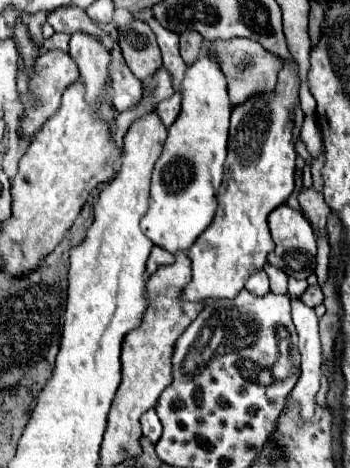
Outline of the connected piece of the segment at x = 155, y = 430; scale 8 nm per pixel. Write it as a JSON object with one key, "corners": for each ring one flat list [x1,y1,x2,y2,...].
{"corners":[[149,409,141,415,141,425,143,425,143,435,149,439,149,441,157,441,161,437,161,421,155,413,155,409]]}

